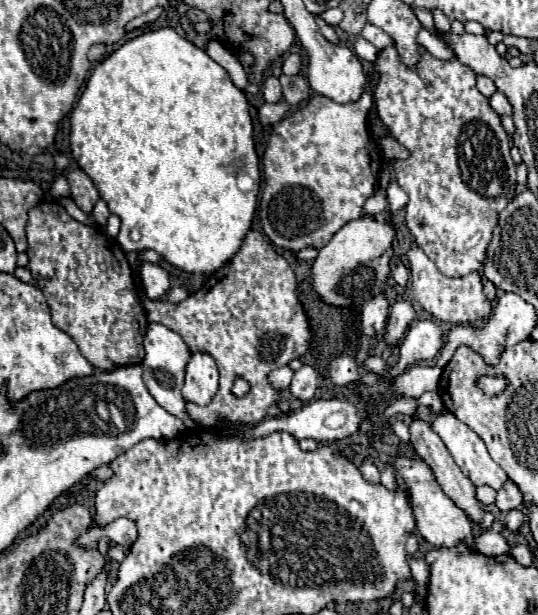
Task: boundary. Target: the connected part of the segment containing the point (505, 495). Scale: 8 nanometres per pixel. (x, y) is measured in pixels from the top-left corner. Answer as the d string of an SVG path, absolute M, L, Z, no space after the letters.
M510 480L498 490L496 494L496 506L502 510L502 512L510 512L518 506L522 506L522 496L520 496L520 490L516 488L516 484L512 484Z

